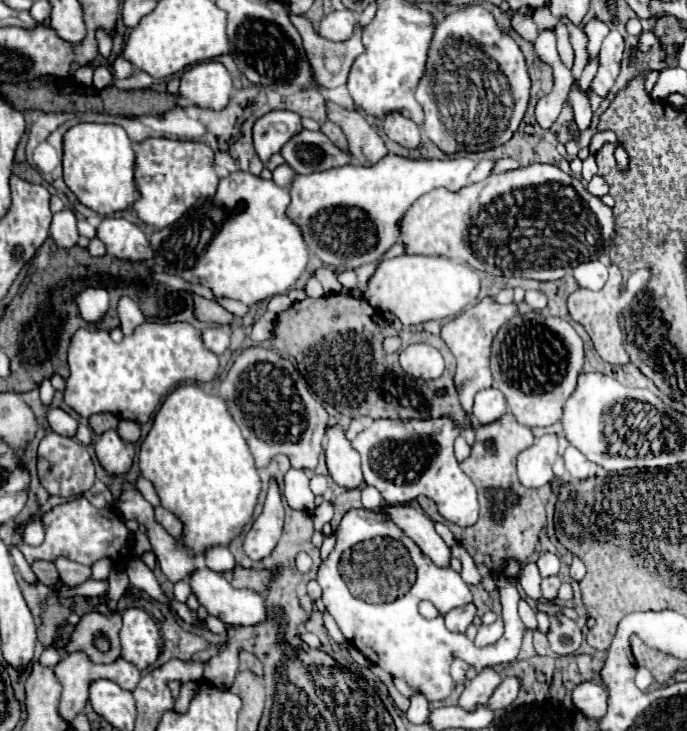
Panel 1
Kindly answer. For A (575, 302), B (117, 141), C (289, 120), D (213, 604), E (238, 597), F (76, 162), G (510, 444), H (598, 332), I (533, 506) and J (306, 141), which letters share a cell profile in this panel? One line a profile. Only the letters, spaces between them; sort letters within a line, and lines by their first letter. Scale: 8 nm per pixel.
A H
B F
C
D E
G I
J

